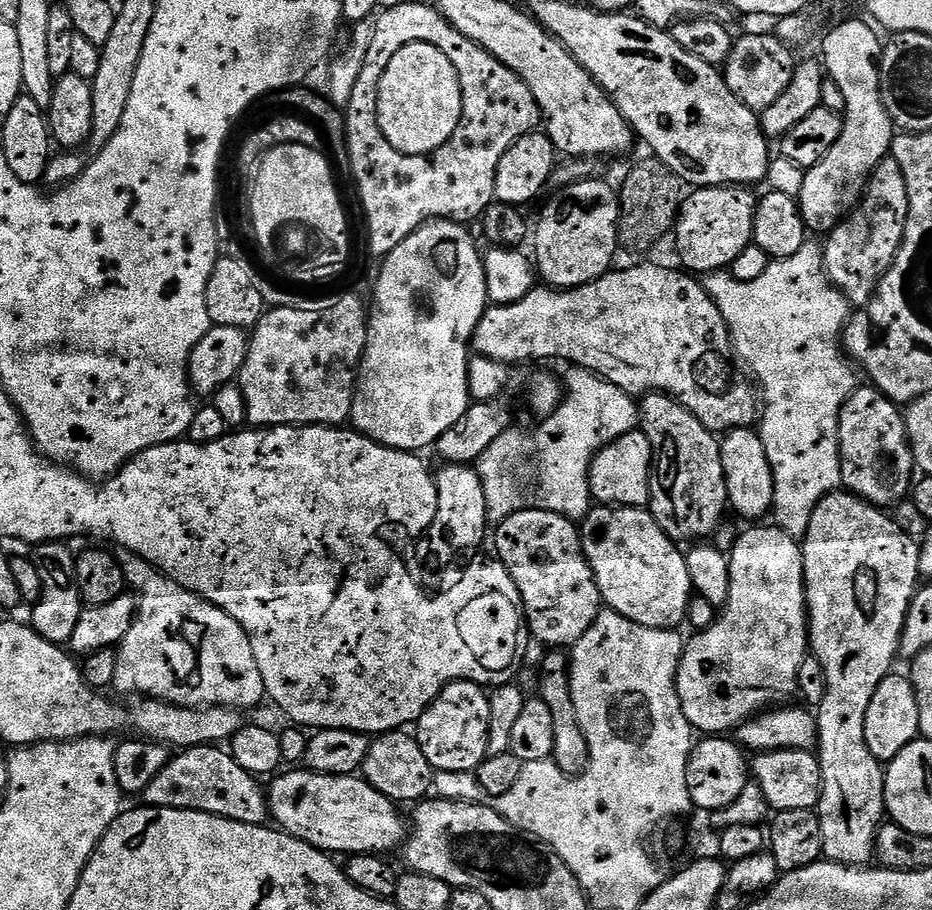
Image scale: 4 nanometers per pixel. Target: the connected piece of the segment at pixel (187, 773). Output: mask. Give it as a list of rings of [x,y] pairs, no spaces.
[[[211,744],[177,751],[158,778],[146,786],[142,800],[149,808],[192,808],[247,824],[263,825],[270,816],[265,785],[242,770],[231,751]]]

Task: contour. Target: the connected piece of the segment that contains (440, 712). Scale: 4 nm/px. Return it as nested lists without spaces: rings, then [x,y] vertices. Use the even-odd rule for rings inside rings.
[[[456,680],[447,684],[436,695],[436,701],[420,715],[414,725],[414,735],[422,754],[426,754],[426,762],[430,762],[436,772],[475,773],[489,755],[491,726],[492,701],[489,693],[469,680]]]

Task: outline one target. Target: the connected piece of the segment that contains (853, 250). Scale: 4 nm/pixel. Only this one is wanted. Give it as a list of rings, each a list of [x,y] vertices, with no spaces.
[[[889,156],[872,172],[859,206],[840,221],[826,240],[826,271],[849,305],[863,306],[872,301],[881,278],[890,270],[902,246],[908,212],[905,175],[897,160]]]

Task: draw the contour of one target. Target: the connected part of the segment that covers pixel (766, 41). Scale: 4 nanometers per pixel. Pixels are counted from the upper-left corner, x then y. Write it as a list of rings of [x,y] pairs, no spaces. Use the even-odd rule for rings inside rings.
[[[756,32],[753,36],[742,37],[741,40],[739,37],[732,45],[732,52],[728,56],[728,61],[722,65],[722,75],[726,86],[749,110],[757,114],[764,112],[766,106],[771,106],[778,98],[782,98],[782,94],[786,94],[786,90],[792,84],[794,70],[798,63],[797,57],[792,57],[792,52],[793,49],[774,34],[763,36],[762,33]]]

